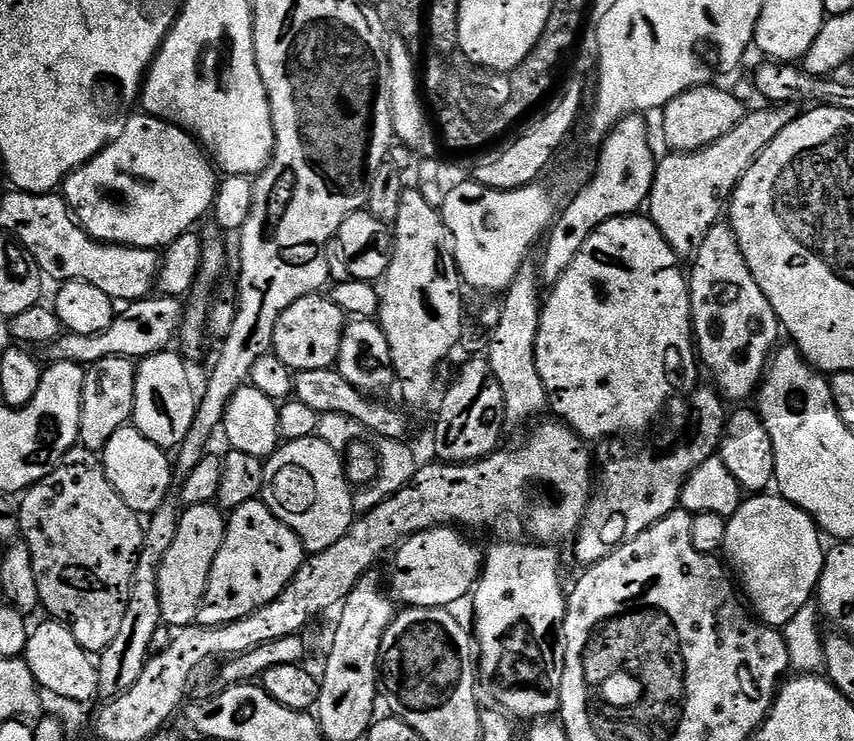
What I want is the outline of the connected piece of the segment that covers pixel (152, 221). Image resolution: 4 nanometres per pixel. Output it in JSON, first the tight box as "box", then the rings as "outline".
{"box":[62,115,218,250],"outline":[[[139,115],[125,119],[114,140],[94,159],[67,176],[62,195],[80,225],[101,244],[163,250],[182,234],[193,231],[207,212],[209,215],[216,199],[218,176],[205,149],[180,125],[170,124],[157,116]]]}

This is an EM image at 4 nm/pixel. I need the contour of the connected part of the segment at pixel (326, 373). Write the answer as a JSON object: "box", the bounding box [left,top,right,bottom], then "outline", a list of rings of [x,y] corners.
{"box":[292,367,408,441],"outline":[[[335,367],[295,373],[292,391],[294,399],[302,402],[302,406],[310,406],[314,414],[344,415],[348,419],[355,420],[361,429],[369,428],[370,431],[377,432],[377,437],[385,440],[403,441],[407,437],[408,420],[398,409],[391,408],[384,398],[369,398],[357,392],[349,386],[346,378],[342,378],[342,374],[336,371]]]}

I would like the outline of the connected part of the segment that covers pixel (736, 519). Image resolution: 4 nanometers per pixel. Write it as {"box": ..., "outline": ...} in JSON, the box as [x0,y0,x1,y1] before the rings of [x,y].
{"box":[722,494,826,630],"outline":[[[752,494],[741,499],[740,509],[734,515],[727,517],[728,525],[726,526],[722,556],[734,576],[734,571],[736,571],[735,579],[738,584],[738,579],[740,579],[739,587],[742,592],[742,587],[744,587],[743,595],[746,600],[746,595],[748,595],[747,603],[760,623],[783,630],[786,622],[790,622],[790,618],[794,618],[794,614],[798,614],[798,610],[802,610],[802,606],[806,606],[817,595],[820,587],[820,575],[824,569],[826,544],[820,541],[822,533],[810,514],[806,514],[779,494],[768,495]]]}

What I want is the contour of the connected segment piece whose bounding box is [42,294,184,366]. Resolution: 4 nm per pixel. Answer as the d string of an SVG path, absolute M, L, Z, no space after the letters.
M153 295L151 298L134 300L123 309L122 314L117 315L106 330L98 334L74 334L65 331L60 339L54 344L43 345L42 352L49 357L49 361L65 360L85 366L98 362L102 358L114 358L125 356L134 361L139 361L145 356L153 356L156 352L163 352L169 347L168 344L177 339L180 322L184 319L184 308L179 299Z

